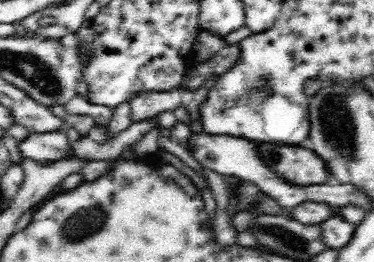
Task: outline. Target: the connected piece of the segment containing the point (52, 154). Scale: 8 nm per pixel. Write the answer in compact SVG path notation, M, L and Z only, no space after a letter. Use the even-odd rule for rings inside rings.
M66 131L29 133L18 142L21 165L23 160L32 160L42 163L56 161L71 156L70 142L67 140Z

